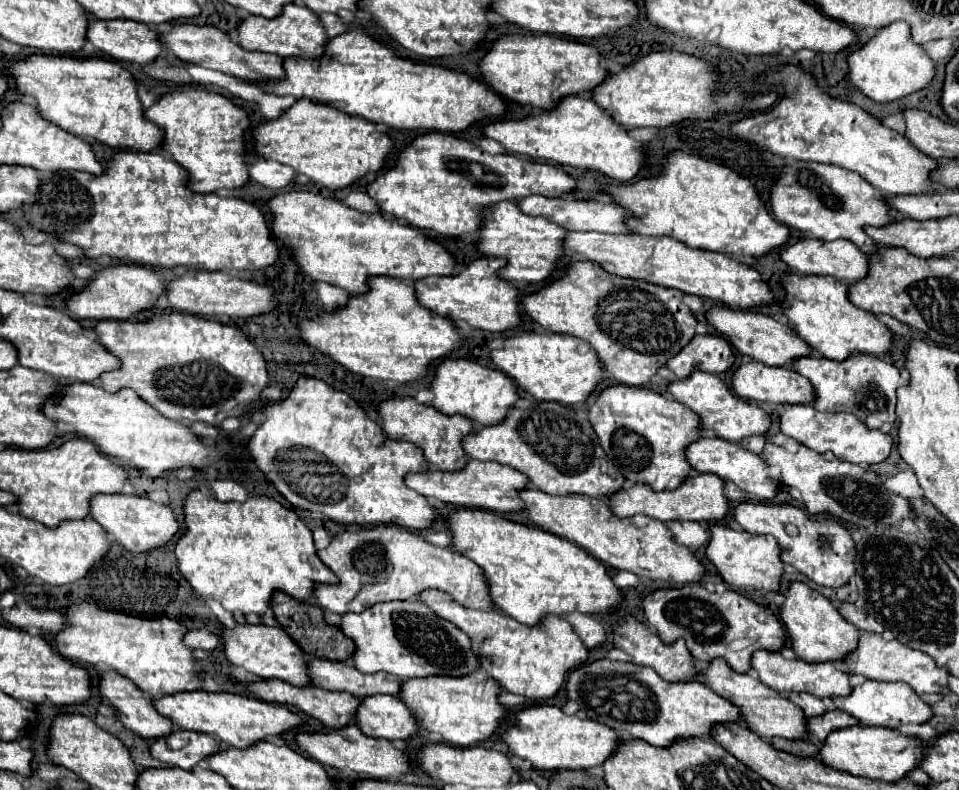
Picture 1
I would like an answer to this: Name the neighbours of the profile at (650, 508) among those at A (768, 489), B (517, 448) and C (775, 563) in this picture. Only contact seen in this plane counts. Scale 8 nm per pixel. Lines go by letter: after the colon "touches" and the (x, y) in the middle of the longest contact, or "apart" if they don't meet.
A: touches (711, 473)
B: touches (617, 491)
C: touches (717, 522)

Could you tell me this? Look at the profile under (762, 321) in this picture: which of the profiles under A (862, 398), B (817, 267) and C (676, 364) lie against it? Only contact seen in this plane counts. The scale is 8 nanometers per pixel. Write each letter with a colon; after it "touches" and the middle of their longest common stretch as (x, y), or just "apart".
A: touches (802, 357)
B: apart
C: touches (728, 341)

